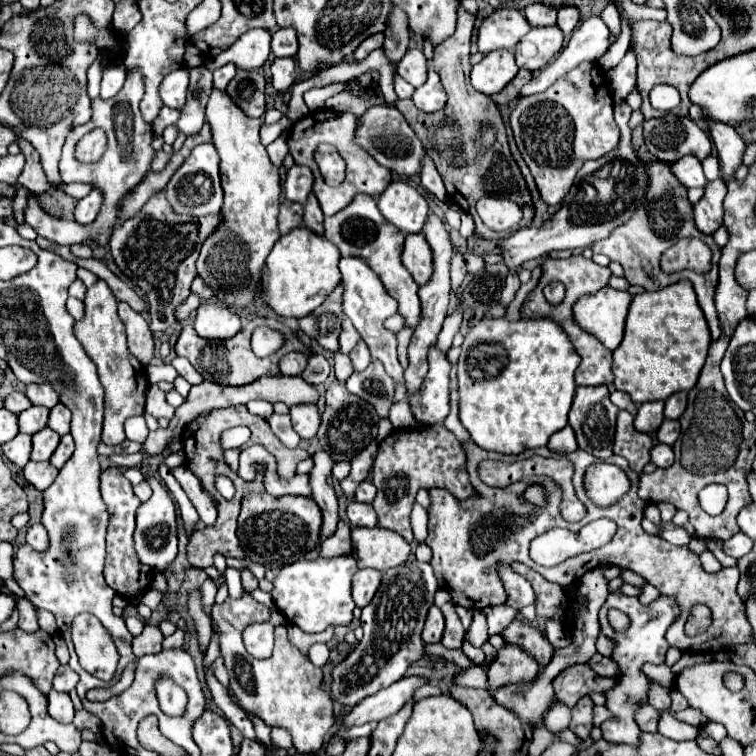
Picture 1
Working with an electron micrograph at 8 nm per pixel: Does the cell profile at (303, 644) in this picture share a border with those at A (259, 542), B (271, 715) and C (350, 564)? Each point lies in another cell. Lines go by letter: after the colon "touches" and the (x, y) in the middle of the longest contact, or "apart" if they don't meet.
A: apart
B: touches (293, 644)
C: touches (307, 632)

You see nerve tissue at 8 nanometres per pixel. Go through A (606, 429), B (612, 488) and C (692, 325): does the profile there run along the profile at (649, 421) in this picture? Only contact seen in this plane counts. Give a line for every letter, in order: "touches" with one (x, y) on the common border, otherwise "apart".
A: apart
B: apart
C: touches (651, 401)

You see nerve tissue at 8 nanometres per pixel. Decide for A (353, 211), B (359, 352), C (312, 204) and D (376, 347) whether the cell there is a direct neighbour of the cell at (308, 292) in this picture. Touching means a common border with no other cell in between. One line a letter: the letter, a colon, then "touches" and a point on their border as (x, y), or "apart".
A: touches (333, 244)
B: apart
C: touches (312, 230)
D: touches (340, 270)

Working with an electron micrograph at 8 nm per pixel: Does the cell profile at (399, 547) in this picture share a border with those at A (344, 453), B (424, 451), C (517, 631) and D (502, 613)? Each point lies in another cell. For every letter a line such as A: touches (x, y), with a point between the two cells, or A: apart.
A: apart
B: touches (396, 532)
C: apart
D: apart

